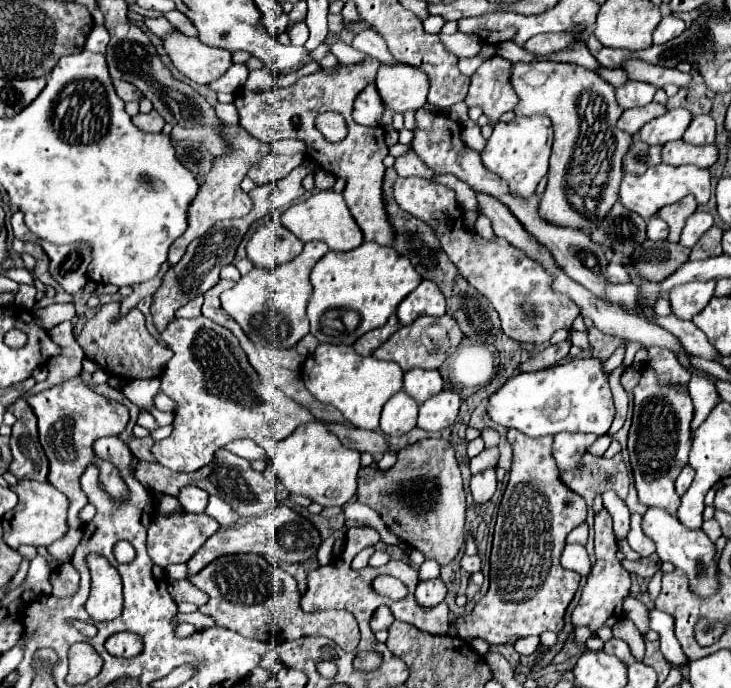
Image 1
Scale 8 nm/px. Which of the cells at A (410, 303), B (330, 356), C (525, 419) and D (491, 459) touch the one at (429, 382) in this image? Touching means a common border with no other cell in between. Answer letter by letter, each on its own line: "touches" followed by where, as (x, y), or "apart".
A: apart
B: touches (402, 380)
C: apart
D: apart

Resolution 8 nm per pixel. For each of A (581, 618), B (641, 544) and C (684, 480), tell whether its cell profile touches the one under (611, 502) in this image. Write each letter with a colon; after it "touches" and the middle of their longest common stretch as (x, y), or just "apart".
A: touches (612, 524)
B: touches (629, 526)
C: apart

